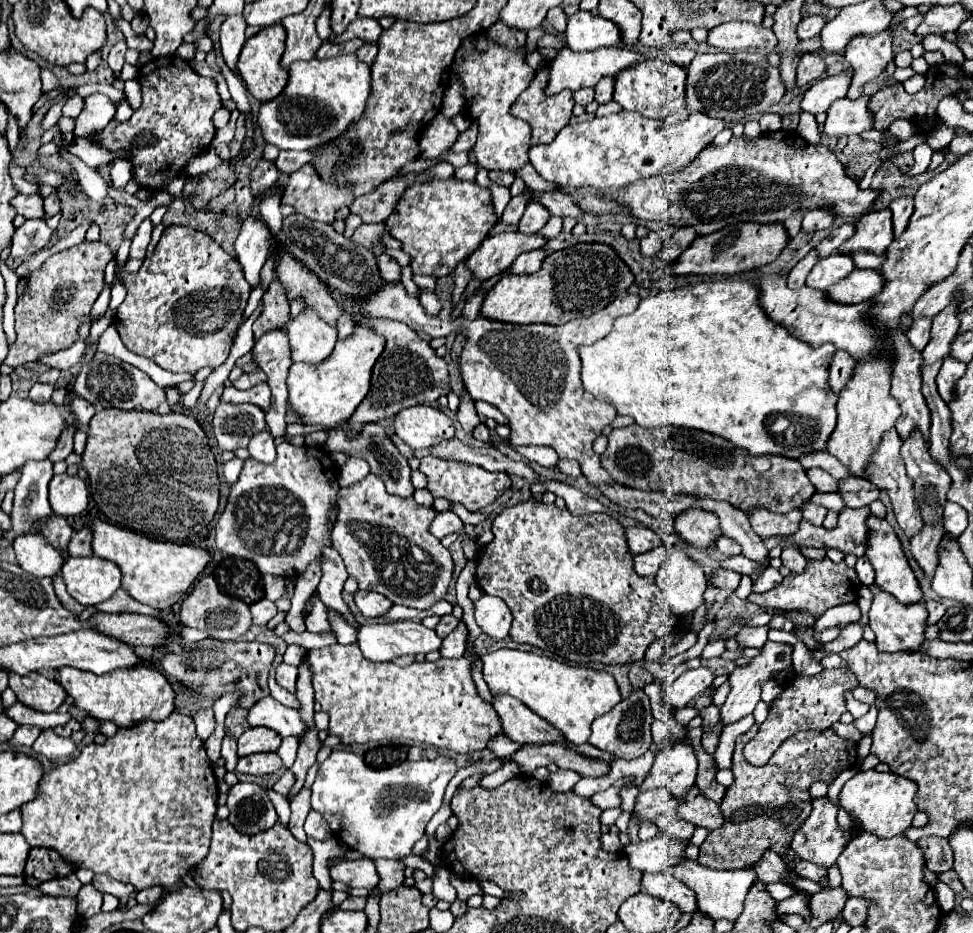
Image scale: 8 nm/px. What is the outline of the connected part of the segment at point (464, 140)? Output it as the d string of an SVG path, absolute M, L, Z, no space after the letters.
M473 119L471 126L468 128L468 130L460 134L458 140L453 145L451 150L454 153L467 152L469 155L469 160L476 160L472 150L476 142L477 132L478 132L477 120Z

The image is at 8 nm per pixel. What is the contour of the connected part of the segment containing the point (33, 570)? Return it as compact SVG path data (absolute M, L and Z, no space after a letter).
M39 532L17 536L13 542L19 566L33 576L55 576L63 566L61 550L49 544Z

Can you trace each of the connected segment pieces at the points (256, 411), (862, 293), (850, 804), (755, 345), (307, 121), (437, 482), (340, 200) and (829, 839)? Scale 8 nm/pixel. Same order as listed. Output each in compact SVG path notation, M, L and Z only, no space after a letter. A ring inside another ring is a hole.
M219 404L213 414L213 434L221 450L237 450L245 448L253 434L265 430L265 414L255 404Z
M853 270L849 276L825 290L825 296L837 304L859 304L871 300L883 288L883 276L877 270Z
M859 770L841 790L839 806L857 820L857 826L863 832L875 834L879 838L893 838L903 834L909 826L913 816L917 814L917 806L913 802L917 786L893 772L881 774L875 770Z
M731 278L731 280L723 280L723 282L701 282L701 284L693 284L693 286L685 286L685 288L662 291L657 296L647 296L639 302L639 308L633 314L619 316L613 324L611 334L607 334L603 340L599 340L591 346L579 346L579 356L583 362L583 370L581 370L583 388L587 392L591 392L595 398L607 400L609 404L613 404L619 414L633 416L635 422L645 426L645 428L657 428L657 426L667 426L667 424L695 428L695 430L703 430L703 432L721 436L721 438L733 442L735 446L749 450L753 456L777 454L777 456L799 460L805 454L825 450L827 440L833 434L835 424L837 424L837 412L835 412L837 396L833 394L833 390L829 386L829 366L831 366L833 356L835 356L835 346L833 344L811 346L811 344L795 338L795 336L791 336L779 324L773 324L769 320L769 316L765 314L765 310L761 308L759 288L751 280ZM779 414L785 414L791 420L791 426L799 418L799 432L793 432L793 438L787 438L785 434L775 436L773 432L769 432L769 424L773 424L773 416L779 416Z
M341 54L333 58L297 60L289 68L289 84L271 102L261 104L259 126L267 142L279 150L313 150L361 116L371 88L371 72L355 54Z
M435 456L421 458L419 470L427 476L427 480L429 480L427 490L433 494L433 498L447 498L451 502L459 502L471 512L493 504L505 490L511 488L511 480L509 480L507 472L489 472L481 466L471 466L471 464L461 464L461 462L447 462L447 460L439 460Z
M303 166L289 176L289 186L283 194L283 204L293 206L309 220L333 224L341 206L351 206L355 196L349 196L343 188L333 188L319 180L313 166Z
M827 798L813 800L811 816L793 836L793 850L801 860L815 862L819 866L833 866L847 842L859 834L857 828L843 830L837 822L839 808Z

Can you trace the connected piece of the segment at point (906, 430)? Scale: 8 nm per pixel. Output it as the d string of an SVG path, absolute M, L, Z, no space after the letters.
M897 332L891 336L891 344L895 348L895 362L893 362L893 380L891 380L891 396L899 402L901 406L901 416L895 422L895 428L901 436L901 440L907 440L911 432L919 430L923 434L925 440L929 440L929 428L931 428L931 420L929 420L929 408L925 404L925 398L921 396L921 352L917 352L909 340Z

